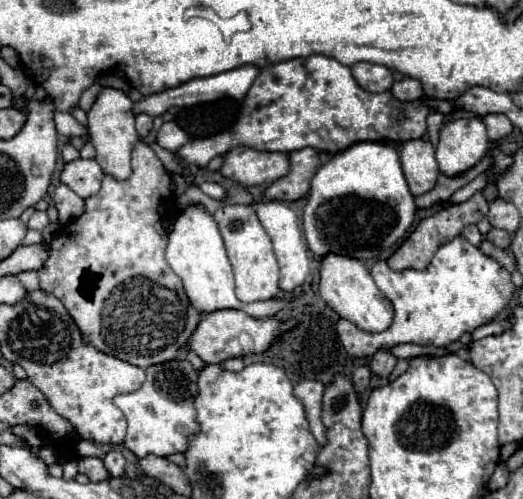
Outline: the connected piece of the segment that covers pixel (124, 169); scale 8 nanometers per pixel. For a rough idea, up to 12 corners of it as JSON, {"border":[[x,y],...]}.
{"border":[[103,88],[91,110],[89,142],[105,174],[131,176],[139,142],[133,100]]}

